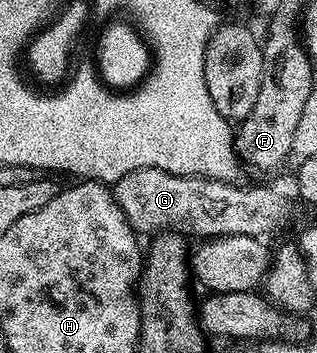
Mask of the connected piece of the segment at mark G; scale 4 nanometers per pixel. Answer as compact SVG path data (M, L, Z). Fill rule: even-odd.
M145 167L137 171L129 171L117 182L114 182L115 201L121 207L125 219L136 234L158 234L168 227L186 231L192 238L214 239L217 237L258 237L266 238L266 233L279 229L291 217L291 201L283 193L278 193L271 185L251 185L242 189L239 183L218 181L212 177L186 177L173 175L169 171L161 171L153 167Z

